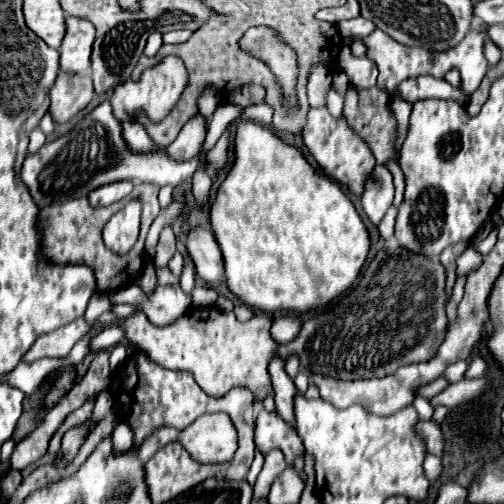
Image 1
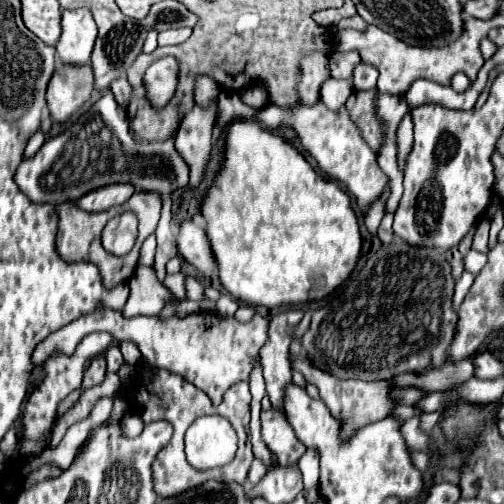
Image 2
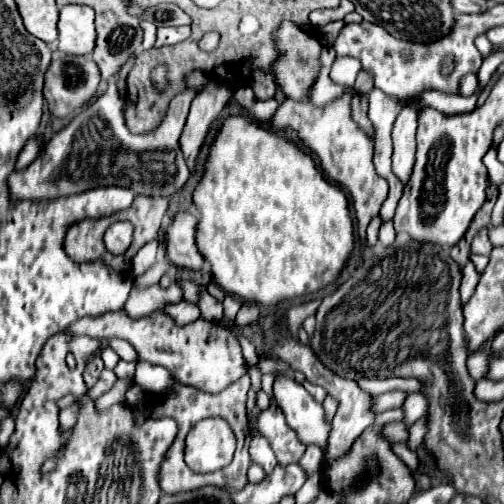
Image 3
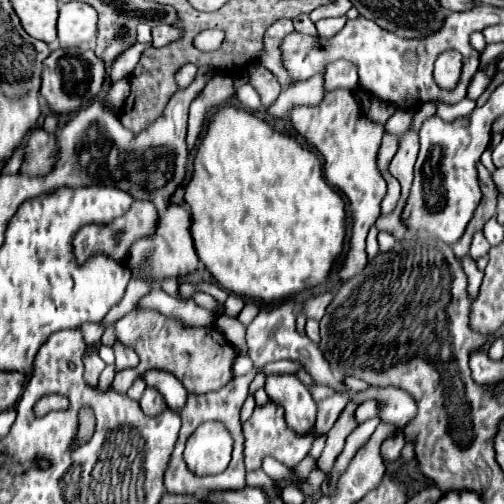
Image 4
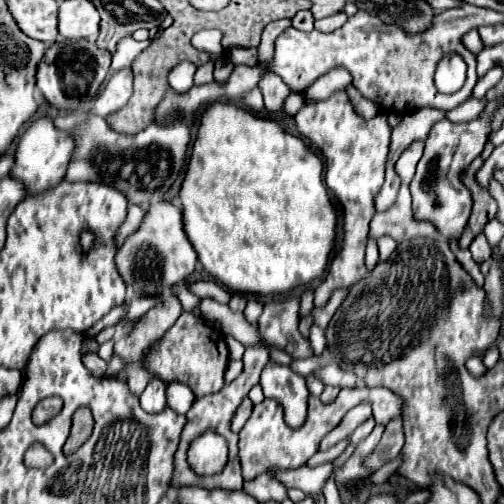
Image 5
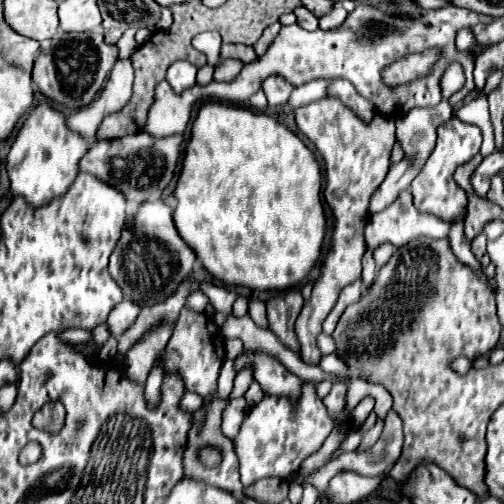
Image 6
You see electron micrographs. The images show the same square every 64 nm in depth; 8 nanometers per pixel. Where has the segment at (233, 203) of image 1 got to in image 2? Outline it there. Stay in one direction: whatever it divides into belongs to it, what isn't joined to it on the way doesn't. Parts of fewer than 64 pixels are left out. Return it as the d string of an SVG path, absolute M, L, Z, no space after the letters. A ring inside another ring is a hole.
M234 120L226 136L226 160L202 202L202 216L208 222L222 286L248 306L300 306L332 296L354 272L362 234L348 194L316 174L306 158L284 138L270 134L256 120Z

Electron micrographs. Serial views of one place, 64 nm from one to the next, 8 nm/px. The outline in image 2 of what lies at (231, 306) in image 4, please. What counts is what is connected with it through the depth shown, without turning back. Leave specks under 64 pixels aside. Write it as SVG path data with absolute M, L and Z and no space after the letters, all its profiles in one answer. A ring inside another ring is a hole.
M224 292L224 294L218 298L216 306L218 306L218 314L222 314L222 316L232 316L232 314L236 312L236 308L238 308L238 302L236 302L228 292Z

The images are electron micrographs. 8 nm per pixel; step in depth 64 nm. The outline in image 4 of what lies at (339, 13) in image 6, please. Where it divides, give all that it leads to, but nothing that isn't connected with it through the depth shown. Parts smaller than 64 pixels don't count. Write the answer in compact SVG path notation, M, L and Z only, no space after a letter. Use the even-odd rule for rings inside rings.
M342 16L342 18L326 18L326 20L320 20L320 22L316 24L318 34L324 36L324 38L332 38L332 36L336 36L336 34L344 28L346 20L348 20L346 16Z

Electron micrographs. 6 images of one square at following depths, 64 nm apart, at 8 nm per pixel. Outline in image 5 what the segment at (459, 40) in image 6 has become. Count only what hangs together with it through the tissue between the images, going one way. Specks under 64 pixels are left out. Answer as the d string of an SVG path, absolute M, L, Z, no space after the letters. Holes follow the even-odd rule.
M468 32L468 36L464 36L464 46L466 46L470 52L474 52L474 54L478 54L478 52L484 48L478 32Z

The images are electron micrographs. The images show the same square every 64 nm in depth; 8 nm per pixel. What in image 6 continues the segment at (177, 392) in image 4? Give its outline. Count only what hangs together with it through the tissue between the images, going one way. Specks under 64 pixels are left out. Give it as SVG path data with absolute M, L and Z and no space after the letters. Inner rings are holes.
M184 390L184 394L182 394L182 398L180 398L180 410L186 410L186 412L194 412L196 408L200 408L200 404L202 404L202 398L200 396L196 396L196 394L192 394L192 392L188 392L188 390Z

